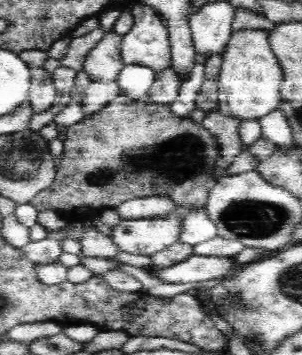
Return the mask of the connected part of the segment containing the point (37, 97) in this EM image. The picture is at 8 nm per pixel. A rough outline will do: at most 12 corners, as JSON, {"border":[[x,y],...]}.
{"border":[[30,68],[27,102],[34,113],[47,111],[59,94],[52,72]]}

